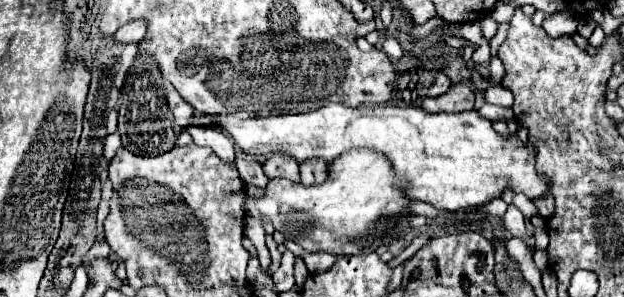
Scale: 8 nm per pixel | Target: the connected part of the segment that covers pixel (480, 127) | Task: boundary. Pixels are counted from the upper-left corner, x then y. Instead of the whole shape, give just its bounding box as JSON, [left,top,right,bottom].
[213,104,549,210]

